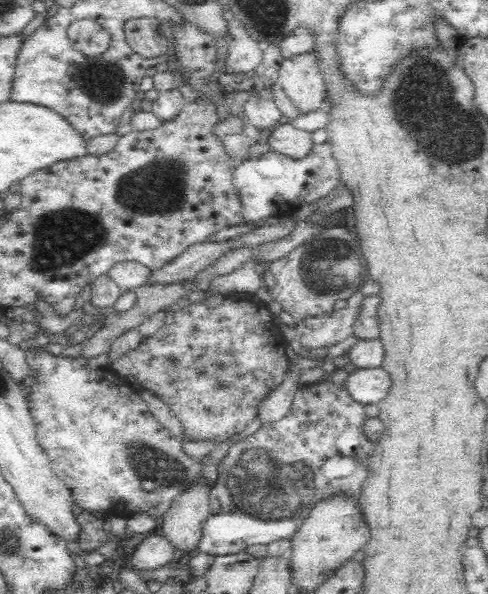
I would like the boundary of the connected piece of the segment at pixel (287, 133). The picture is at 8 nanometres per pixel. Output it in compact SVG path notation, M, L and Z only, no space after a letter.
M282 119L270 128L264 144L268 145L270 150L298 159L308 153L313 142L308 132L294 127L292 121Z

